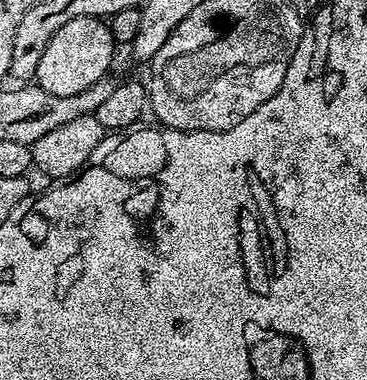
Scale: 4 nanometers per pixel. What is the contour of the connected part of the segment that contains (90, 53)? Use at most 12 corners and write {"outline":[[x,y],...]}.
{"outline":[[97,17],[65,23],[34,80],[77,95],[108,76],[117,42]]}

